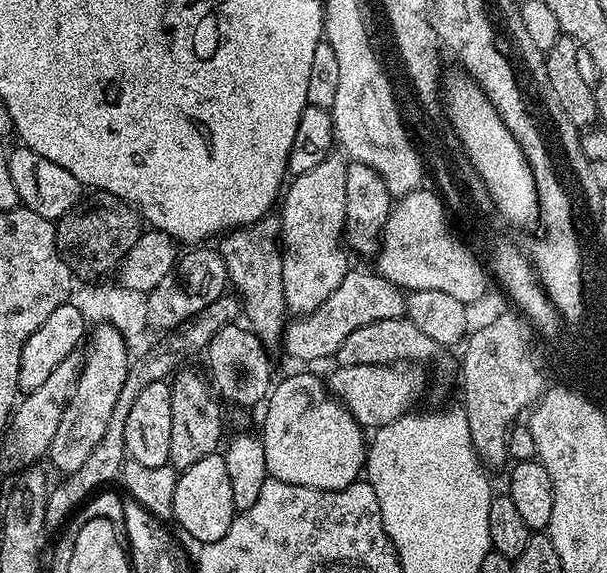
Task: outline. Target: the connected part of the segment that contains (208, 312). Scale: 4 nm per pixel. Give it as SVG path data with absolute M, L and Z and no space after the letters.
M224 294L223 296L219 297L217 300L215 300L213 302L213 304L206 305L205 308L203 308L201 310L201 312L197 312L195 314L195 317L187 318L179 326L172 327L172 330L166 331L164 333L166 335L163 338L161 336L156 341L156 344L154 344L154 346L152 348L150 348L148 353L146 353L146 355L147 355L146 361L142 361L142 363L140 365L135 365L134 370L127 370L127 375L125 376L125 384L124 384L124 386L121 387L121 396L117 396L117 404L114 405L114 407L113 407L113 416L109 416L109 428L105 428L105 436L101 436L101 444L97 444L97 448L93 448L93 452L89 456L89 460L85 460L85 464L81 464L81 468L77 468L77 472L73 472L72 474L66 475L66 477L64 477L62 479L63 483L61 483L60 486L52 485L50 487L49 493L47 495L47 507L45 508L45 524L47 525L48 531L54 532L54 530L57 529L58 526L61 525L62 522L65 521L66 518L69 517L70 514L73 513L75 509L78 508L78 510L79 510L80 507L82 507L84 505L84 503L86 503L88 501L88 499L90 499L92 497L92 495L94 495L96 493L96 491L98 491L100 488L106 487L108 485L108 484L106 484L106 482L112 481L114 483L116 481L116 479L118 479L119 472L120 472L120 470L122 470L123 464L125 461L125 420L129 420L129 408L133 408L133 403L136 402L137 396L141 396L141 391L143 391L143 389L145 389L145 388L149 388L149 384L153 384L154 382L164 381L164 379L166 379L169 375L172 375L175 372L175 370L177 370L184 363L182 361L187 356L189 356L189 355L193 356L197 353L199 353L199 355L200 355L203 351L206 351L209 340L211 340L213 338L213 336L215 336L217 334L217 332L219 332L221 330L221 328L227 327L230 325L234 325L238 321L240 314L241 314L241 304L240 304L239 300L234 295Z

